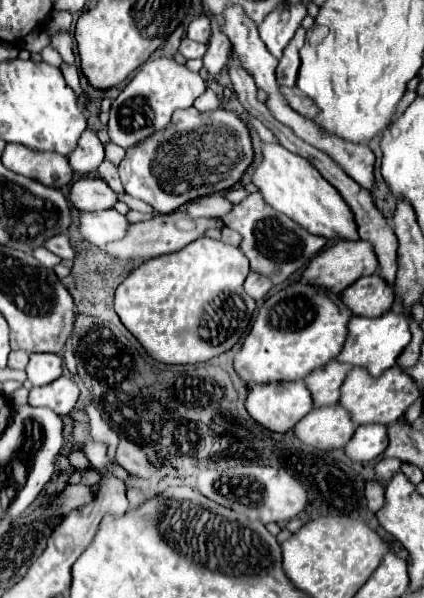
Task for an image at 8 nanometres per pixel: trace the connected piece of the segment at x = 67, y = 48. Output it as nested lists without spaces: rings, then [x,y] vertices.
[[[69,30],[55,32],[51,44],[59,50],[59,54],[63,56],[63,62],[69,62],[69,64],[75,62],[75,56],[73,56],[73,36],[71,36]]]

